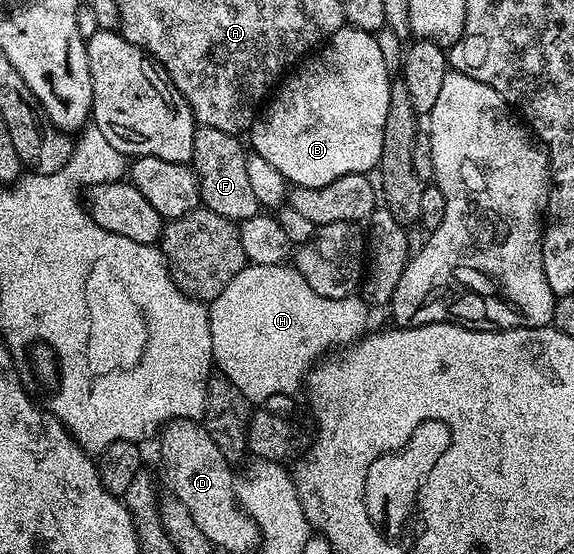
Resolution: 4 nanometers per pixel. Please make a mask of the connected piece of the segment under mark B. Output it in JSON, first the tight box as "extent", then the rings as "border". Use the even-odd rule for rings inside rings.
{"extent":[251,27,393,188],"border":[[[342,27],[327,37],[323,47],[313,51],[301,64],[304,65],[297,70],[296,76],[289,75],[275,89],[262,114],[252,121],[251,151],[266,158],[266,162],[282,173],[289,185],[298,188],[321,188],[346,174],[367,173],[377,167],[382,154],[383,127],[386,126],[386,112],[390,110],[393,82],[393,77],[386,70],[377,37],[366,30]]]}

